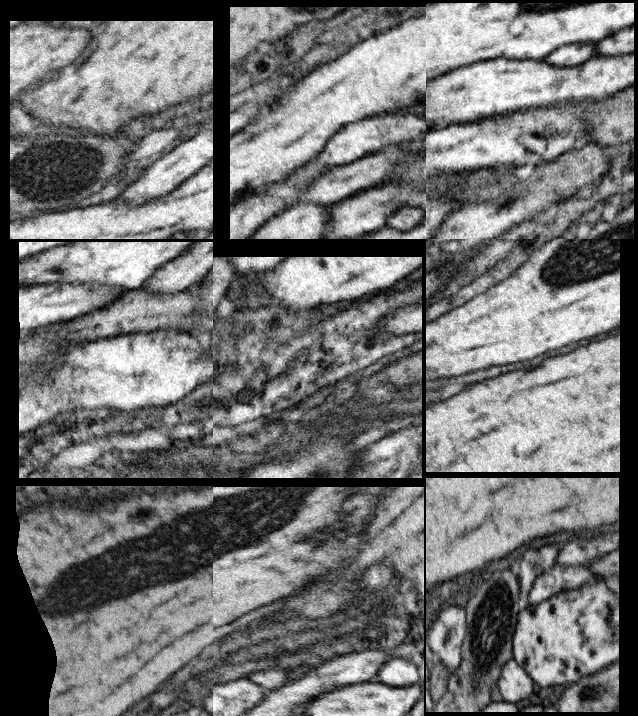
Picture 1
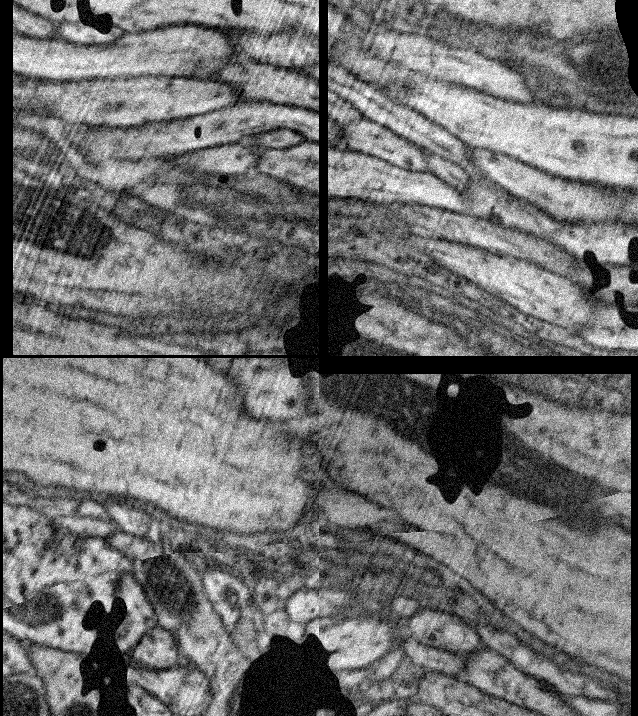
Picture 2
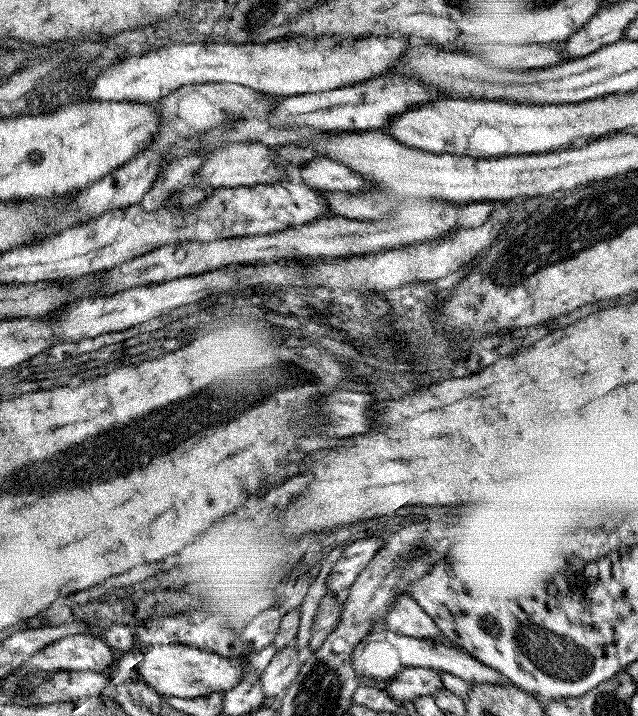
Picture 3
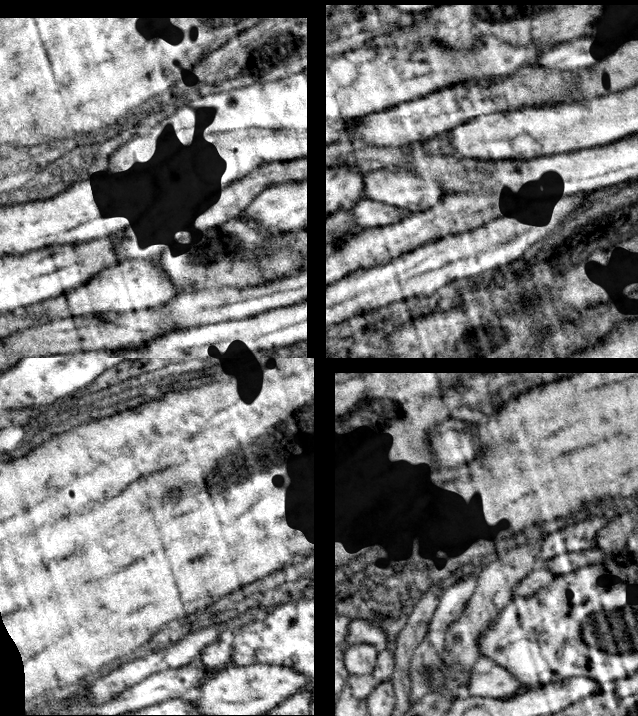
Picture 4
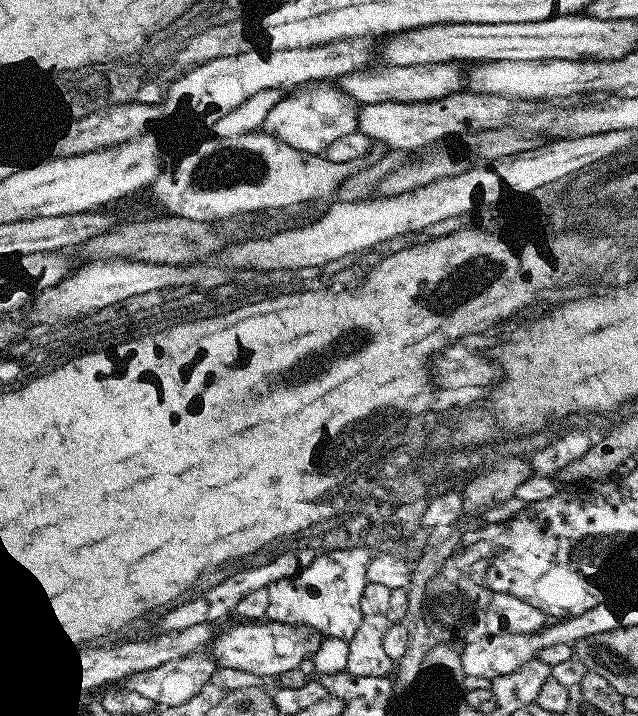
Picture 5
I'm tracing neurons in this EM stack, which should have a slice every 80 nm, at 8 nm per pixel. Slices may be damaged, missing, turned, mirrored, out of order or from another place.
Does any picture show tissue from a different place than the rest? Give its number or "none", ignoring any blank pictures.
none

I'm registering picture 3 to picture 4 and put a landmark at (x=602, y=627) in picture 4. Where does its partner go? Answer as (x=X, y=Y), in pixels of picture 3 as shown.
(x=531, y=639)

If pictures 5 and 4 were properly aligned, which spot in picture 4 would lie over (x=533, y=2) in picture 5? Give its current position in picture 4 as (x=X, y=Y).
(x=510, y=55)

